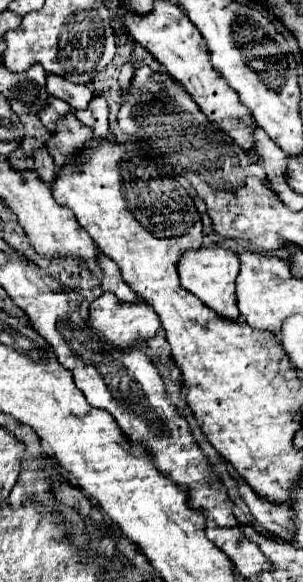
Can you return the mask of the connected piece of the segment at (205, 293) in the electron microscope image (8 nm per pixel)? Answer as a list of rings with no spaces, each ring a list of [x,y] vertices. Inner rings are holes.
[[[201,248],[195,252],[191,250],[179,260],[177,268],[179,268],[181,286],[185,290],[195,294],[203,304],[207,304],[221,318],[239,322],[239,310],[235,298],[235,278],[239,274],[239,258],[231,250],[223,250],[223,248],[211,248],[211,250]]]

